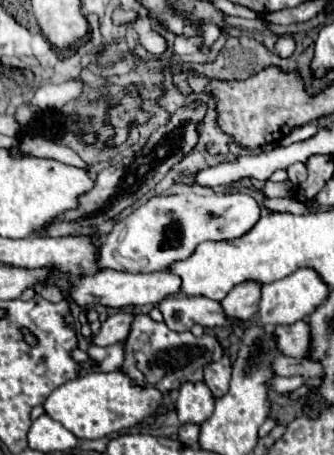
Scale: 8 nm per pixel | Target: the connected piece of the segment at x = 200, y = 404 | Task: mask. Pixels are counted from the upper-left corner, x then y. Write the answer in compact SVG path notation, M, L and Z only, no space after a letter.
M205 381L183 383L175 397L175 409L181 423L203 423L215 407L215 397Z

